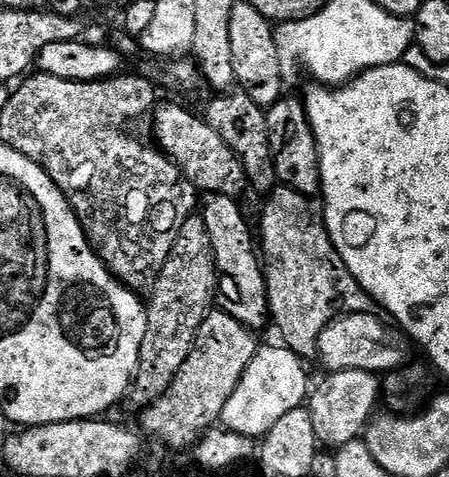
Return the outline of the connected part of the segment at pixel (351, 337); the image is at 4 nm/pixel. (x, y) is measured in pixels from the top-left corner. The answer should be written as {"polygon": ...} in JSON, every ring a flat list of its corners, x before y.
{"polygon":[[354,311,336,318,320,334,319,362,324,362,324,371,370,371,387,373,397,371,409,362,408,347,410,340,403,331,391,322,383,323,379,314,367,311]]}

